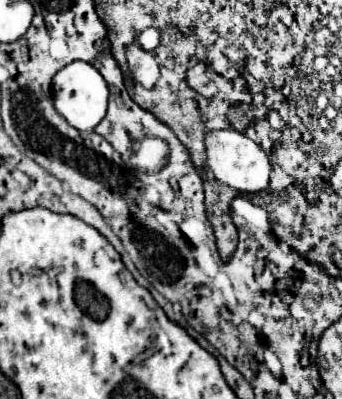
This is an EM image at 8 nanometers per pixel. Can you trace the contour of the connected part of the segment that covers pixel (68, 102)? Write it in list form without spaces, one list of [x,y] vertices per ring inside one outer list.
[[[71,62],[67,66],[63,66],[51,84],[51,92],[53,92],[53,104],[55,110],[77,130],[85,132],[85,130],[93,130],[107,112],[107,98],[109,98],[109,88],[107,82],[103,80],[103,76],[89,64],[89,62]]]

